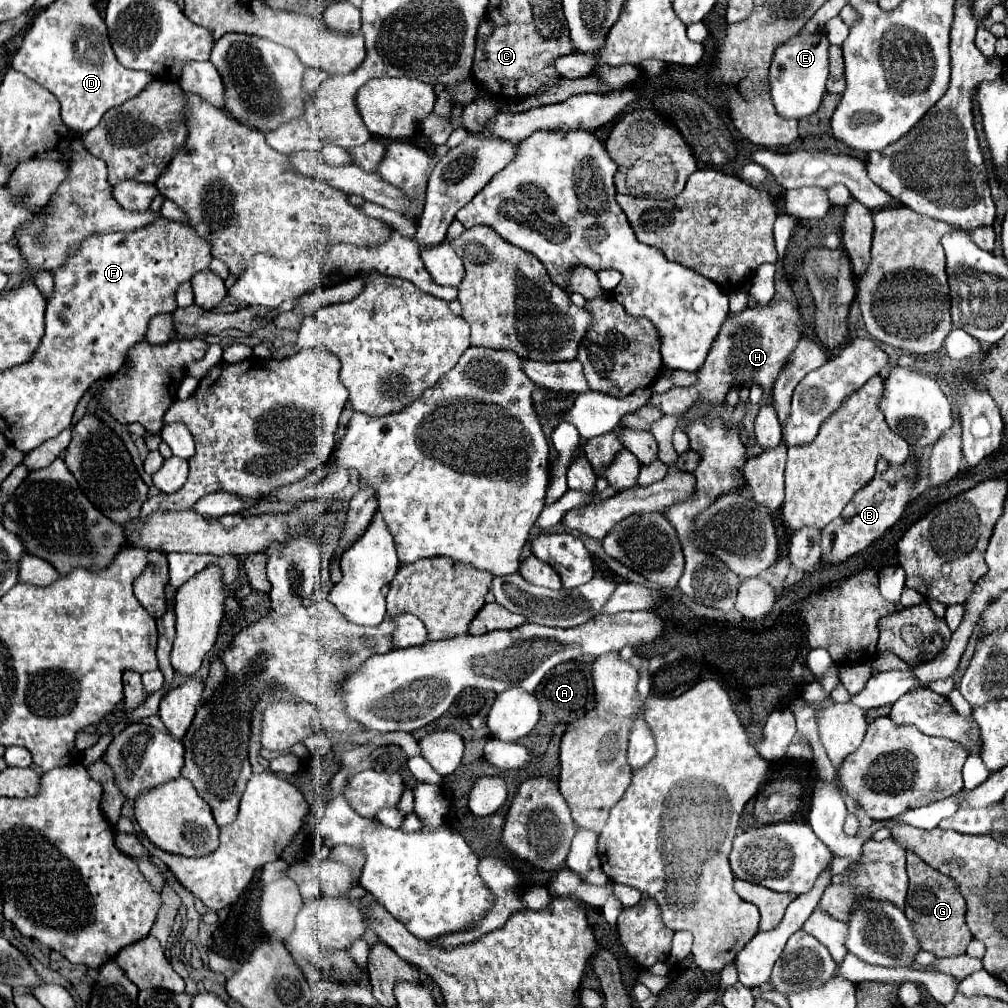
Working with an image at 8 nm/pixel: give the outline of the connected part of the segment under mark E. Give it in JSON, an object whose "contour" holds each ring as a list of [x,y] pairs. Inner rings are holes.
{"contour":[[[797,33],[779,49],[775,49],[771,67],[769,67],[769,85],[771,85],[771,99],[781,117],[801,119],[807,115],[813,115],[819,105],[821,97],[825,93],[825,81],[829,75],[829,39],[825,33]]]}

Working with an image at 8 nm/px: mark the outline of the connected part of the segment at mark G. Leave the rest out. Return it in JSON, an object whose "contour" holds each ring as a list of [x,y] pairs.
{"contour":[[[911,851],[907,853],[907,875],[909,891],[903,911],[913,925],[913,933],[919,939],[921,949],[931,951],[935,957],[963,955],[971,941],[971,933],[965,925],[965,901],[957,885],[949,877],[941,875],[937,869],[931,869]]]}

